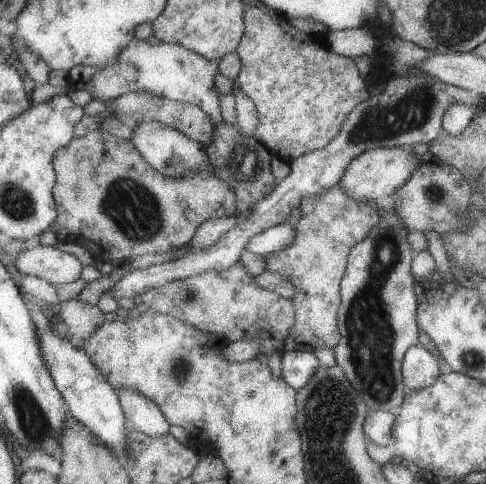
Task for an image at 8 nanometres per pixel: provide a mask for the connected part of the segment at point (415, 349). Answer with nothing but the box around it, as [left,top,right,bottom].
[403,344,441,391]

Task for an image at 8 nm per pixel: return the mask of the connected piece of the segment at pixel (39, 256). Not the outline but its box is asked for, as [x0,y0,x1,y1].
[15,245,84,286]

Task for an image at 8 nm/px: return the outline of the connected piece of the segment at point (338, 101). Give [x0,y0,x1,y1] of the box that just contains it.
[236,6,371,164]

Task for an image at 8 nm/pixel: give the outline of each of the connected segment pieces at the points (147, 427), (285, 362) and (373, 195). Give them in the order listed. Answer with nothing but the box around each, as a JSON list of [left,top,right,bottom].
[[118,388,172,438],[282,348,337,392],[341,147,422,200]]

